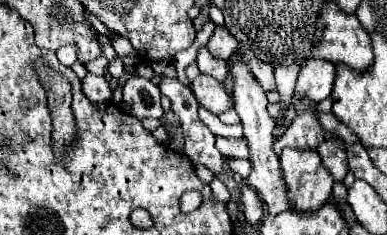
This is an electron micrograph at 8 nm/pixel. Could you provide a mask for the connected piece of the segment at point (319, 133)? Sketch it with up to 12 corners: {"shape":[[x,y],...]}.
{"shape":[[302,99],[294,105],[298,117],[274,143],[278,156],[285,147],[314,151],[324,131],[316,107]]}

